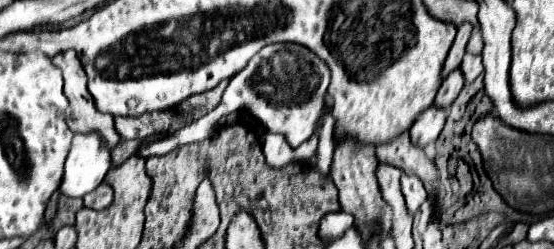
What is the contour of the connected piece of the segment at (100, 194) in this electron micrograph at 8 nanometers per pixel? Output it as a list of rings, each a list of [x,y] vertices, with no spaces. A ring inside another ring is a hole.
[[[103,184],[103,186],[99,186],[97,190],[89,192],[89,194],[83,198],[83,202],[85,202],[87,208],[95,208],[95,210],[99,208],[99,210],[103,210],[105,206],[111,204],[111,194],[113,194],[113,190]]]

